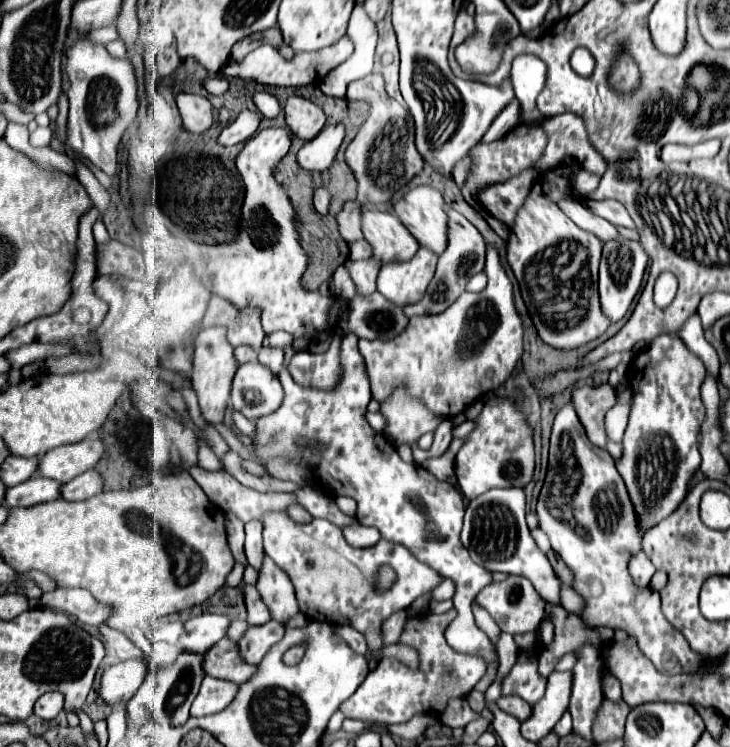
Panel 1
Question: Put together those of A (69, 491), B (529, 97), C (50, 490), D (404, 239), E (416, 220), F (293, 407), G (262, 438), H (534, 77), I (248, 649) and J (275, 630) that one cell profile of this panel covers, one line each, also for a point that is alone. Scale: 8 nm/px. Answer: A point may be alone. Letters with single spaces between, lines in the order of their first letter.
A
B H
C
D
E
F G
I J

